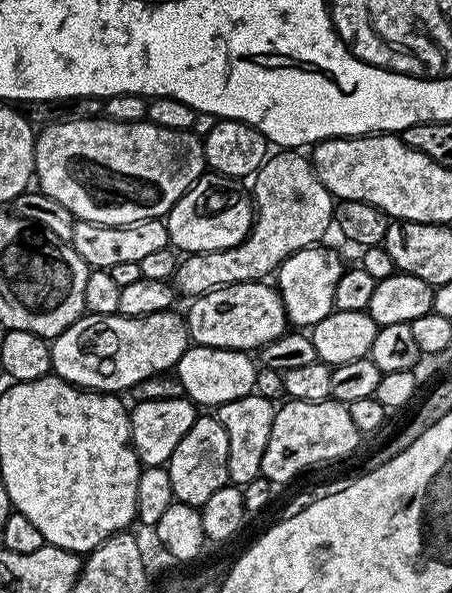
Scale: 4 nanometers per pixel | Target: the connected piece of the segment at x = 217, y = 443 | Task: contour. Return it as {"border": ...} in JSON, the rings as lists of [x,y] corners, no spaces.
{"border":[[[199,416],[195,424],[191,424],[191,432],[179,440],[179,448],[169,458],[167,469],[171,476],[171,488],[176,501],[188,506],[200,507],[211,500],[219,488],[230,485],[227,472],[227,432],[223,432],[223,424],[219,424],[216,416]]]}

